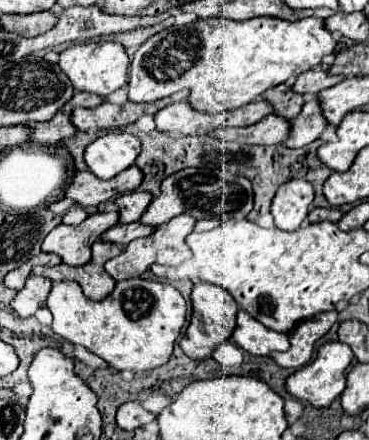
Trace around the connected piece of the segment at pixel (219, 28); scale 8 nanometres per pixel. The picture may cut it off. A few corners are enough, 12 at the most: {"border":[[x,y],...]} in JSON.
{"border":[[321,17],[199,19],[135,51],[129,101],[237,109],[337,41]]}

